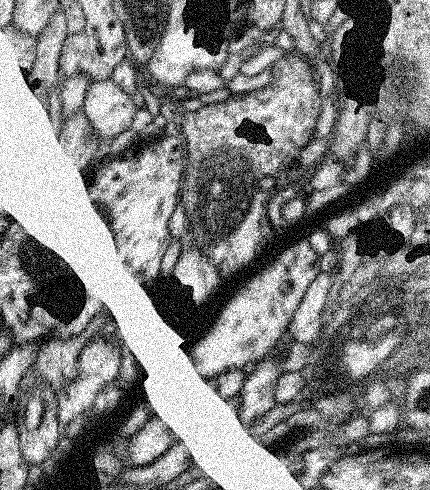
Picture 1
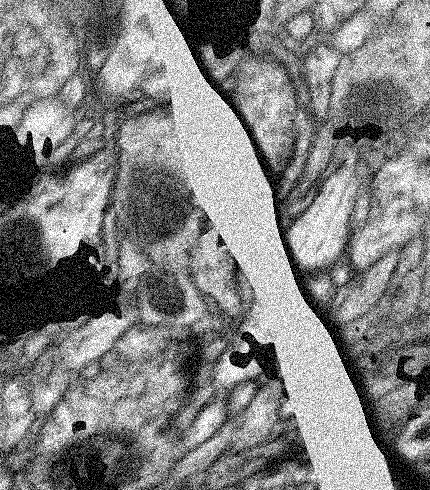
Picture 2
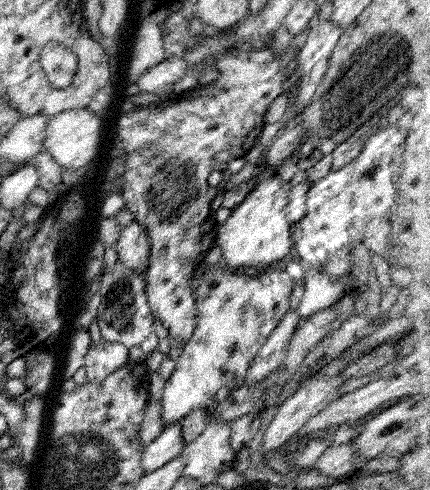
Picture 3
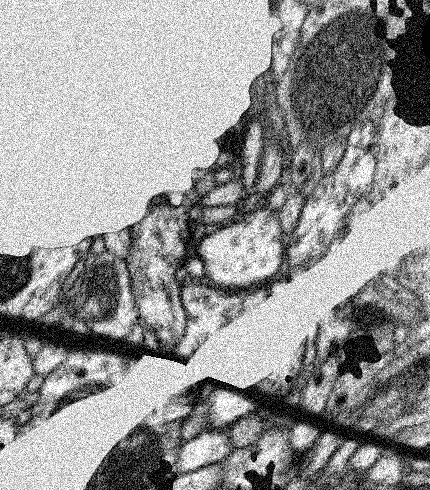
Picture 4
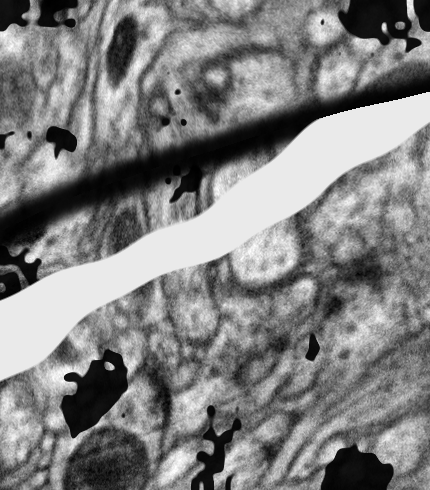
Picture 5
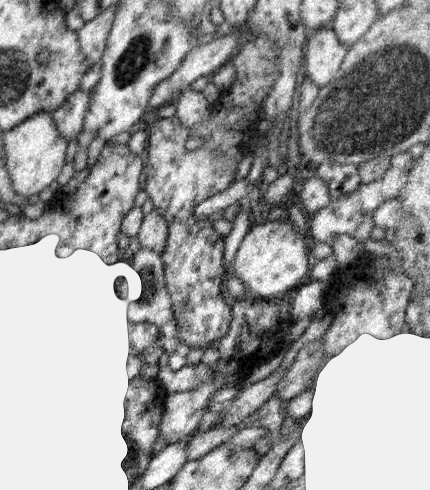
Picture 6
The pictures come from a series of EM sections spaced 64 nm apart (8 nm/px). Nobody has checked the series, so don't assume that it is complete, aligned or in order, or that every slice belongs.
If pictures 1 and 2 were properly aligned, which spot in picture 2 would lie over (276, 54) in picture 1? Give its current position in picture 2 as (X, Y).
(246, 56)

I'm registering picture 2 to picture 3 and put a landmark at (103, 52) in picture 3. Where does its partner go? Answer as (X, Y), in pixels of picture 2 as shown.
(75, 42)

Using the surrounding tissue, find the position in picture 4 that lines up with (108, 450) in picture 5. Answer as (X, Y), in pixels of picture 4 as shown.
(126, 443)

